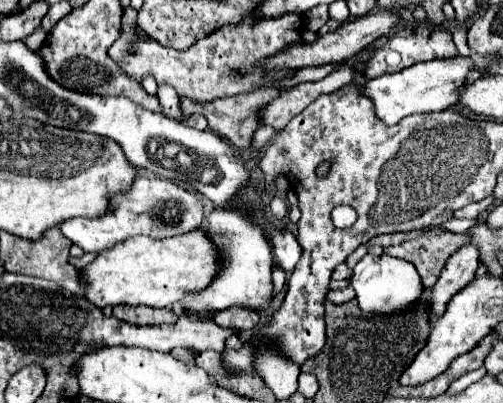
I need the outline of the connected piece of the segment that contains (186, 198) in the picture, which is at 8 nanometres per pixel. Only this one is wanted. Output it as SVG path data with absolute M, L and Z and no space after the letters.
M138 177L134 181L130 193L114 197L114 201L110 203L110 209L104 217L100 217L100 219L76 217L76 219L64 221L60 225L60 229L72 243L82 247L84 251L100 253L134 235L150 235L156 239L182 235L182 233L188 233L188 231L200 227L202 221L204 221L202 203L194 193L178 187L176 183L172 183L168 179Z

